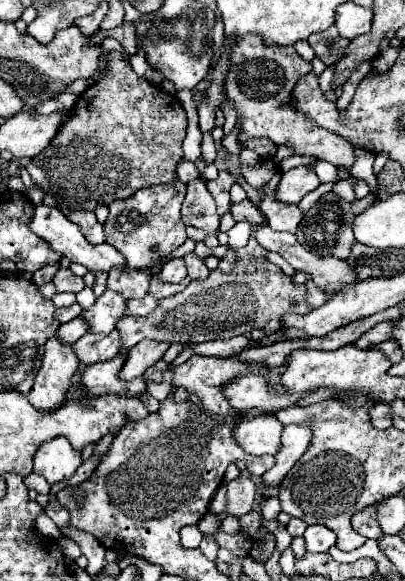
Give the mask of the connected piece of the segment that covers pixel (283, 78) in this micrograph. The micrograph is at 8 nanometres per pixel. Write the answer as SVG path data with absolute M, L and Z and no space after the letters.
M246 34L244 38L238 38L236 46L232 48L230 62L232 66L226 76L226 94L238 110L238 122L242 124L242 134L238 136L240 142L254 136L268 136L276 146L282 144L294 148L296 154L316 156L320 160L332 162L334 166L352 168L354 146L336 132L316 126L292 106L290 98L296 80L312 72L312 64L302 60L294 46L264 46L256 34Z

